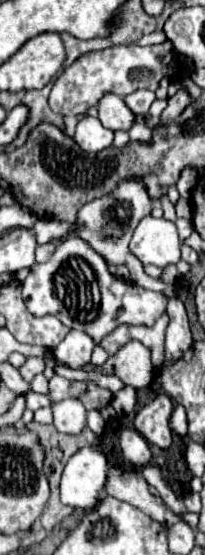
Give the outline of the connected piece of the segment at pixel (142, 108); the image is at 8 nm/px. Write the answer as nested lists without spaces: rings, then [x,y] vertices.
[[[138,89],[138,91],[134,91],[132,95],[126,95],[126,97],[124,97],[126,105],[130,107],[130,111],[132,111],[134,115],[146,115],[154,99],[156,99],[154,91],[146,91],[146,89]]]

